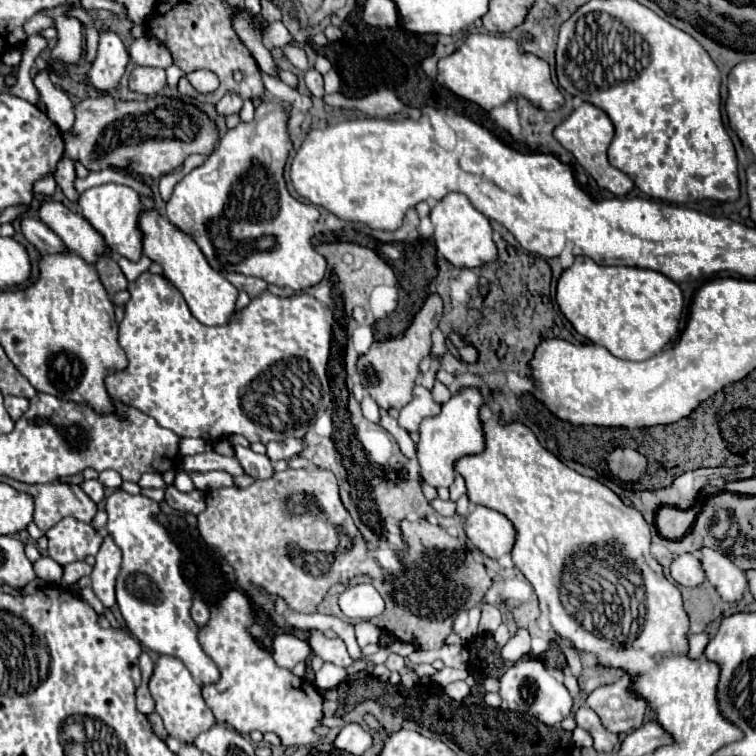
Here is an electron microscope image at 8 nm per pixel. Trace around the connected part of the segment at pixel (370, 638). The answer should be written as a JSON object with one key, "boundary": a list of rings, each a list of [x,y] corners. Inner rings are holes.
{"boundary":[[[370,621],[356,623],[354,629],[356,629],[356,639],[358,639],[360,647],[366,647],[370,643],[378,643],[378,639],[380,639],[380,629],[376,625],[372,625]]]}

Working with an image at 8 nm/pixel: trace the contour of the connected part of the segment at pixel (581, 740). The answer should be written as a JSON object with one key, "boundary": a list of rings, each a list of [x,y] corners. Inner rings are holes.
{"boundary":[[[582,727],[574,729],[572,741],[574,741],[576,747],[592,747],[592,735],[586,729],[582,729]]]}

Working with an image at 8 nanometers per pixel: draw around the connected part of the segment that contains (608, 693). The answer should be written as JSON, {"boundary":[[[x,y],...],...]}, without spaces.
{"boundary":[[[622,675],[616,683],[598,687],[586,699],[586,705],[594,709],[602,725],[612,733],[628,733],[644,723],[646,705],[638,697],[628,693],[628,675]]]}

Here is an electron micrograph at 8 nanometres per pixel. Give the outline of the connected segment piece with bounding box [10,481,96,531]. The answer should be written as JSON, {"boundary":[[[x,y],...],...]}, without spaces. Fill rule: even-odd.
{"boundary":[[[10,481],[10,485],[14,485],[16,489],[24,489],[26,493],[32,493],[36,501],[34,523],[42,531],[54,527],[62,517],[74,517],[78,521],[90,523],[96,515],[96,503],[78,485],[68,483],[26,485],[14,481]]]}

